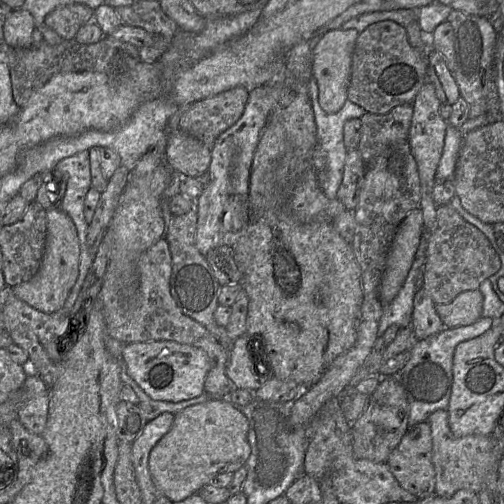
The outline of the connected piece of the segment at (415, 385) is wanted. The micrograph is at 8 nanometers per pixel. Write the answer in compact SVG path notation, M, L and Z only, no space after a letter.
M481 317L468 326L444 328L439 333L414 346L410 359L404 368L395 376L399 376L408 401L408 427L426 422L430 414L437 410L447 410L453 382L453 355L459 343L481 336L493 325L493 320Z

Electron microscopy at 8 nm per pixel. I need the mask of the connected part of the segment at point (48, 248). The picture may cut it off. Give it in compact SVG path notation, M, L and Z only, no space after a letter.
M59 206L50 208L47 211L47 236L41 266L30 280L13 287L14 294L38 310L58 312L77 281L79 265L80 242L73 220Z

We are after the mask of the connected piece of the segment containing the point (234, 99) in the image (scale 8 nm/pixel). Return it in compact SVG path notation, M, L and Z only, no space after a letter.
M237 86L210 98L183 106L182 115L179 120L179 128L211 148L216 139L239 120L247 103L249 92L249 89Z

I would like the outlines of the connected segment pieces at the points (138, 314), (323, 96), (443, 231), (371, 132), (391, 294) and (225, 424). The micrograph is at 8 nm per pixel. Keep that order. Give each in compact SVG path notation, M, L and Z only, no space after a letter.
M161 238L137 260L140 280L138 292L125 296L122 292L121 271L124 262L111 260L102 279L100 300L108 334L123 344L145 341L175 341L204 350L210 361L205 379L205 392L211 396L228 397L232 384L227 377L230 349L224 348L218 340L199 322L187 316L171 294L172 256L166 238Z
M330 30L315 38L311 52L311 72L318 87L318 102L329 114L335 114L347 99L352 53L359 33L356 30Z
M450 203L437 206L434 229L427 233L422 288L435 305L447 304L463 292L478 289L483 281L500 269L500 257L488 238L464 220Z
M403 104L384 114L367 112L360 117L361 134L357 150L365 168L389 144L408 140L412 116L412 104Z
M415 208L401 221L390 245L379 289L382 306L392 302L403 286L423 232L423 213Z
M210 399L175 415L169 432L151 450L149 470L156 487L174 503L199 493L215 476L246 466L250 454L247 418L229 401Z

